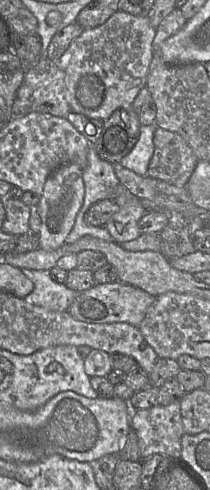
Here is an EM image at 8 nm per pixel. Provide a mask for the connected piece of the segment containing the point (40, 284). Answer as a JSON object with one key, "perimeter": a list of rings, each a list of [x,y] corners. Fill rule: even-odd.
{"perimeter":[[[22,268],[22,272],[29,278],[34,289],[24,300],[52,311],[67,311],[78,292],[69,289],[63,283],[52,280],[48,270],[31,270]]]}

